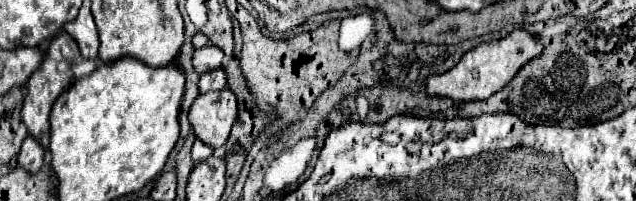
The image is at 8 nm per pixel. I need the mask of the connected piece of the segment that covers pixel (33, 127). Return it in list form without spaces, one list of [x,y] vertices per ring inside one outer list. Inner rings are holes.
[[[59,31],[55,35],[55,39],[49,45],[45,63],[41,65],[39,71],[35,71],[29,81],[27,81],[27,95],[23,101],[23,109],[21,109],[21,121],[27,127],[27,135],[31,135],[35,141],[39,141],[39,145],[47,151],[49,149],[49,115],[53,109],[53,103],[57,101],[57,97],[67,91],[75,81],[87,77],[93,73],[95,69],[95,61],[91,59],[83,59],[79,53],[77,43],[71,39],[69,33]]]

